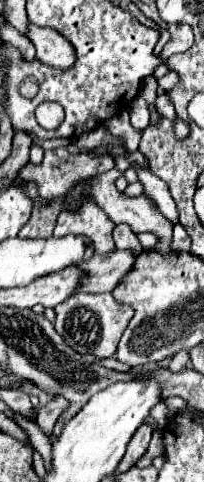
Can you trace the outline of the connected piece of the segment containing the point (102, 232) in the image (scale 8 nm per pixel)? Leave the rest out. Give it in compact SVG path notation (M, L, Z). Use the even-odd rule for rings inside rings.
M85 197L77 211L63 211L57 217L53 235L63 237L67 233L87 233L95 241L97 253L109 253L115 249L111 231L113 223L109 215L91 197Z

